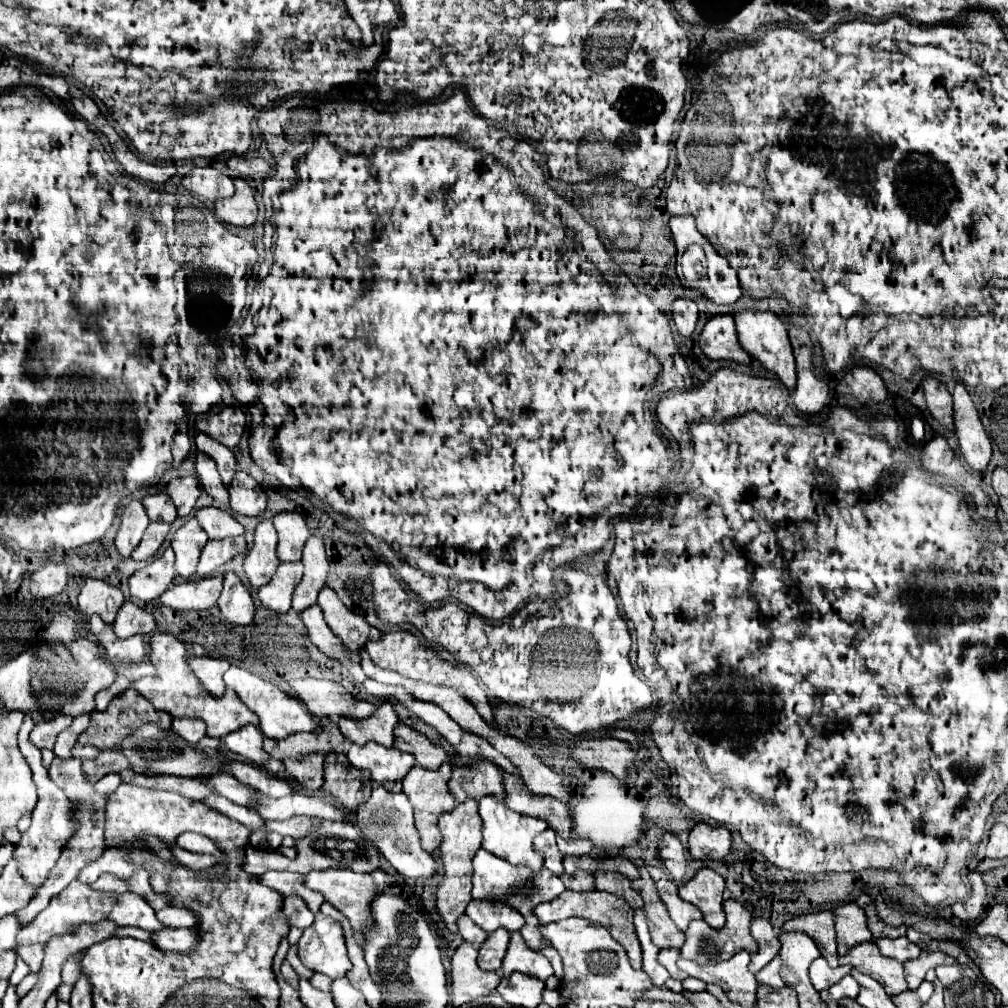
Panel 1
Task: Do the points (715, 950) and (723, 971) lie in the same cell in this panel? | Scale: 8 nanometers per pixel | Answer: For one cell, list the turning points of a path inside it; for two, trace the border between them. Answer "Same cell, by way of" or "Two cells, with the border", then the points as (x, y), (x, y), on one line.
Two cells, with the border (681, 957), (693, 960), (699, 965), (706, 965), (730, 960), (740, 950), (747, 950), (752, 954)

